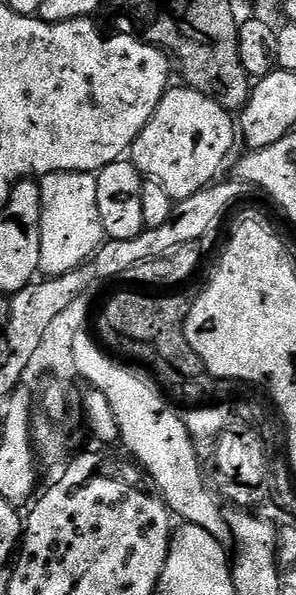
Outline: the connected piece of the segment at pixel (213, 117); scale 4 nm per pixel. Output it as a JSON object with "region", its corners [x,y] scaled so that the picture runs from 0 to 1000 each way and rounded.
{"region":[[[598,141],[557,155],[520,195],[507,195],[507,208],[493,208],[493,215],[480,215],[480,222],[453,235],[439,269],[470,282],[490,301],[541,306],[561,316],[568,328],[605,341],[655,329],[655,323],[733,304],[740,292],[730,291],[753,282],[757,271],[767,269],[770,257],[780,255],[797,235],[804,239],[804,212],[774,187],[682,155]]]}

